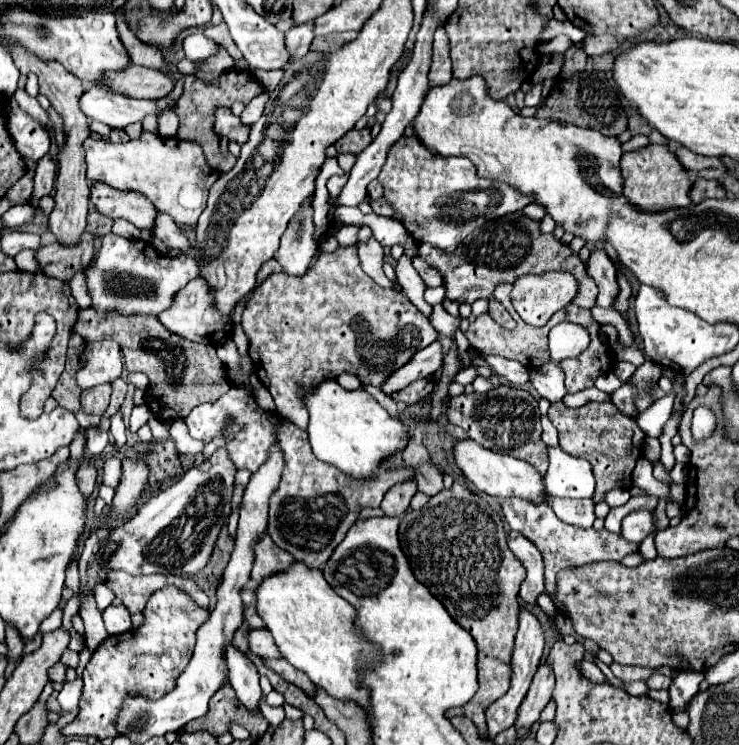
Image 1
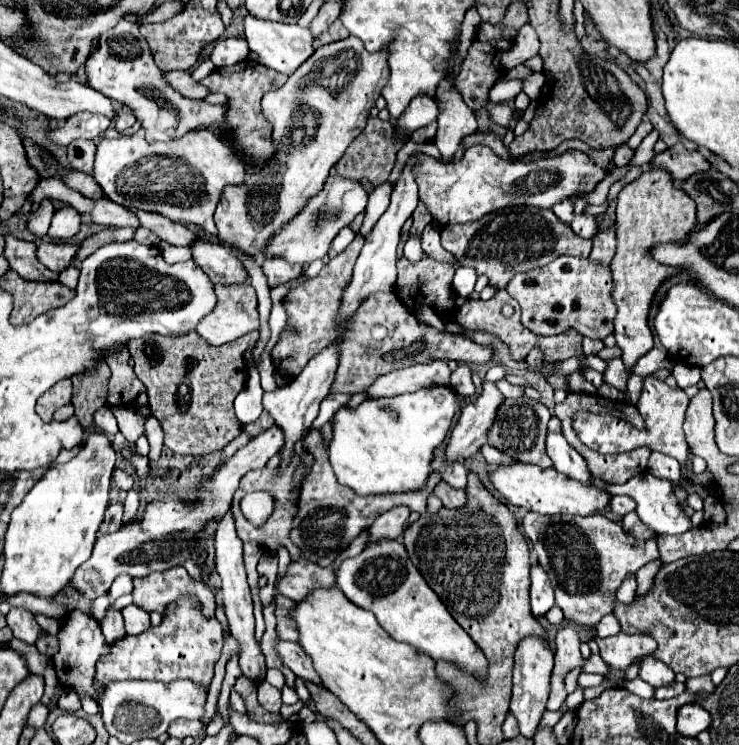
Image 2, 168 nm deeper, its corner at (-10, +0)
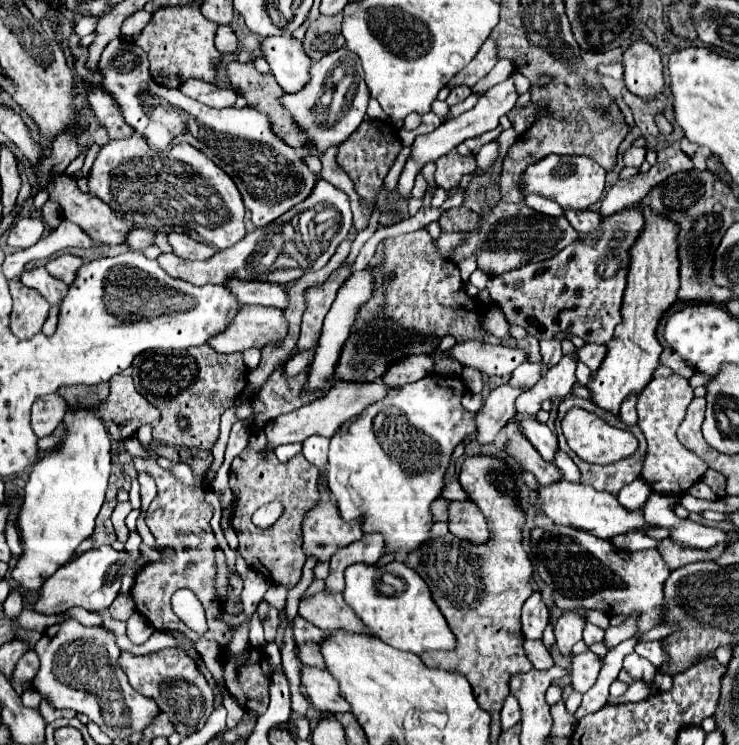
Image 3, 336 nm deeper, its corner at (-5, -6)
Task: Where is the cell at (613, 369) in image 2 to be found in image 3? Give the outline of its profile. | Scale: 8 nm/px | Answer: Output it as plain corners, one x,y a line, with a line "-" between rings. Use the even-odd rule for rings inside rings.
584,344
582,348
578,348
578,360
584,362
592,372
598,370
604,356
606,356
606,346
600,344

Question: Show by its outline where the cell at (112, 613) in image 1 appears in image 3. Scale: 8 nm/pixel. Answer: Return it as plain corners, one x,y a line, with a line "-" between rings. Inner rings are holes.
134,612
126,624
128,624
126,634
128,634
128,638
134,644
144,644
152,636
152,632
154,632
154,626
142,614
138,614
138,612

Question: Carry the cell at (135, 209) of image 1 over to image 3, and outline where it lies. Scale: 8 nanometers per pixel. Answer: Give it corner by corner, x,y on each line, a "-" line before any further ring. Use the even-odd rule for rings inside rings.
172,232
172,234
168,234
168,242
172,244
174,254
184,260
208,260
216,252
216,248
210,248
208,244
196,242
188,234

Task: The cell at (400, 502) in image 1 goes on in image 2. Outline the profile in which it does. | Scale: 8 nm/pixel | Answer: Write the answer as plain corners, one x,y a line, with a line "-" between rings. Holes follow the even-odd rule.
397,506
397,508
391,508
385,514
381,514
369,528
369,532
371,532
369,542
381,540
381,538
397,538
397,536
401,536
403,524
407,522
409,514
411,514
411,510
407,506

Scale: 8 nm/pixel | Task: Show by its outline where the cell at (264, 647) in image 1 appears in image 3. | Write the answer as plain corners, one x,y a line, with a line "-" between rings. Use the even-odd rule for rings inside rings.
304,666
302,686
314,708
324,712
350,712
350,706
346,704
346,700
342,700
338,682
330,676
330,672

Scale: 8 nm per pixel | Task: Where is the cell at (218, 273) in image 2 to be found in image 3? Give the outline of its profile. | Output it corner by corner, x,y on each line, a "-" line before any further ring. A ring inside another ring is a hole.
228,280
224,284
230,288
242,304
256,304
256,306
270,306
278,310
286,310
290,306
286,288
274,286
268,282
242,282
242,280

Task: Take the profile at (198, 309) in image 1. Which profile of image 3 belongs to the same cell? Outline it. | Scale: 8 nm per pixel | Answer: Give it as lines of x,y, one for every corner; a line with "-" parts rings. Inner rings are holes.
244,306
230,328
210,340
210,346
222,354
244,352
248,348
262,350
268,344
280,346
286,334
288,322
282,310

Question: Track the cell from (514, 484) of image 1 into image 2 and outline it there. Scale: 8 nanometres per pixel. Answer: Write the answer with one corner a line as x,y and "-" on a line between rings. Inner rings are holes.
513,460
511,464
501,464
495,470
489,472
489,480
493,488
513,506
527,508
539,514
579,514
579,516
589,516
589,514
599,514
601,510
605,512
609,504
609,494
599,490
599,488
589,488
583,486
581,482
575,482
563,474
559,474
555,468
541,470
535,464
519,462

